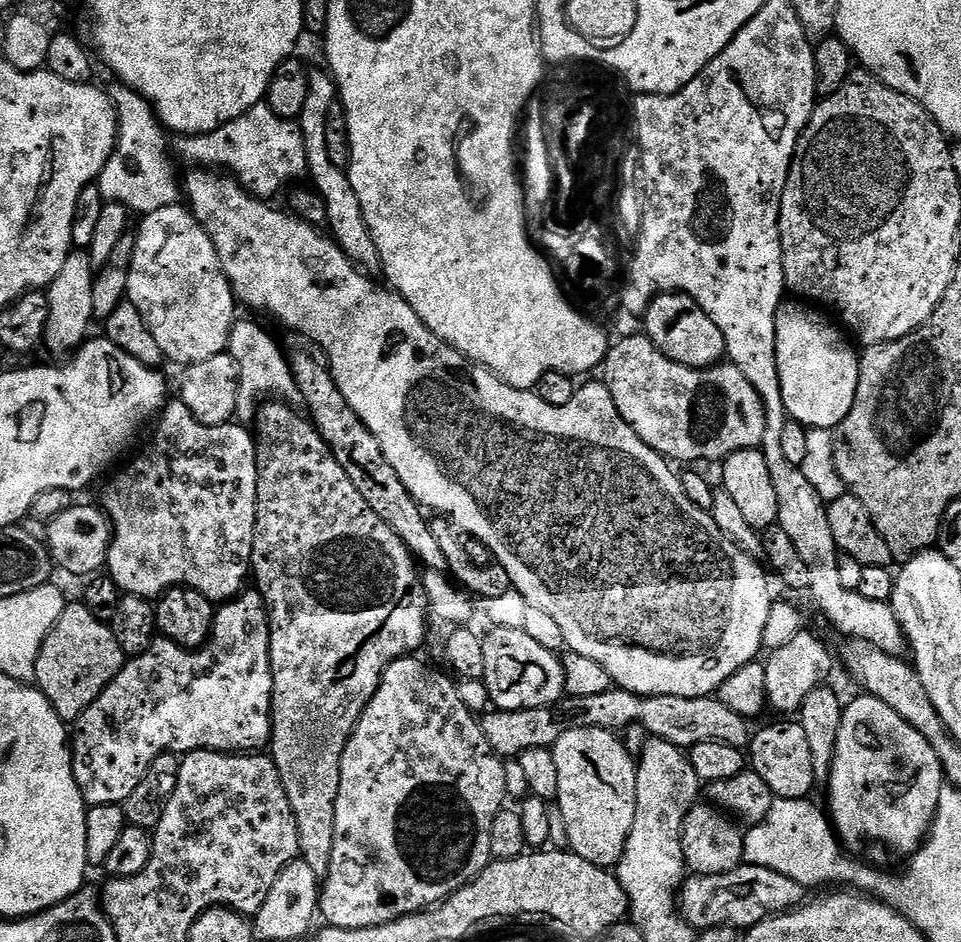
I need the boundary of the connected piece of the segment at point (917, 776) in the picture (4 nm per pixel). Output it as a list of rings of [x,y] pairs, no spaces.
[[[860,694],[857,700],[847,701],[842,726],[838,730],[832,772],[826,781],[826,808],[841,841],[851,845],[859,840],[877,840],[901,852],[904,858],[911,857],[920,849],[924,837],[932,828],[932,820],[938,810],[938,794],[942,794],[945,786],[944,771],[938,762],[938,754],[934,754],[934,746],[930,746],[930,742],[926,742],[926,738],[922,738],[910,722],[898,718],[898,714],[894,714],[894,710],[890,710],[890,706],[876,696]]]

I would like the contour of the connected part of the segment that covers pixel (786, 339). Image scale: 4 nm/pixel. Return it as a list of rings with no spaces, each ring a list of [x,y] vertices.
[[[800,302],[788,303],[781,303],[776,312],[776,361],[782,402],[789,417],[805,428],[835,430],[850,414],[850,406],[854,406],[860,356],[844,341],[845,333],[827,315]]]

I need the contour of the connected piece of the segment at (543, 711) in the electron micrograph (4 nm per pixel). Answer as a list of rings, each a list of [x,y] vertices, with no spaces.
[[[613,686],[606,694],[594,694],[591,698],[585,696],[568,696],[550,706],[538,706],[534,710],[514,710],[501,712],[488,710],[483,713],[480,725],[482,734],[486,734],[486,742],[490,742],[492,751],[501,758],[519,758],[526,750],[535,748],[551,748],[572,728],[605,728],[608,732],[626,729],[631,723],[644,726],[649,737],[665,740],[679,748],[690,750],[702,742],[722,742],[726,746],[744,750],[750,744],[749,721],[742,714],[734,714],[730,706],[726,706],[719,698],[699,696],[698,698],[678,698],[677,696],[639,696],[628,692],[625,688]]]

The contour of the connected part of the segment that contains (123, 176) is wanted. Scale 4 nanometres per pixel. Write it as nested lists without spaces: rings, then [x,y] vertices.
[[[119,82],[107,85],[107,94],[116,107],[119,132],[115,149],[96,183],[100,197],[107,203],[120,204],[131,213],[145,216],[176,204],[182,196],[182,180],[168,152],[168,138],[152,107],[133,88]]]

